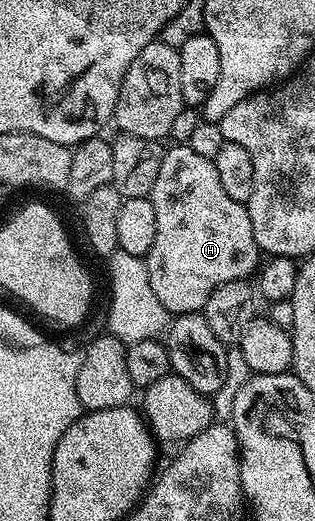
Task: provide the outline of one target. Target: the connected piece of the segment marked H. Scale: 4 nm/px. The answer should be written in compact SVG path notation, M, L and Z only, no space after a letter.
M186 146L168 147L163 154L161 170L149 199L157 214L157 238L153 238L153 250L145 257L148 268L149 286L161 302L164 310L175 316L190 312L202 312L209 294L225 282L247 280L260 267L261 253L257 238L253 238L253 222L247 213L247 205L229 198L221 186L215 161L201 158L192 148Z

